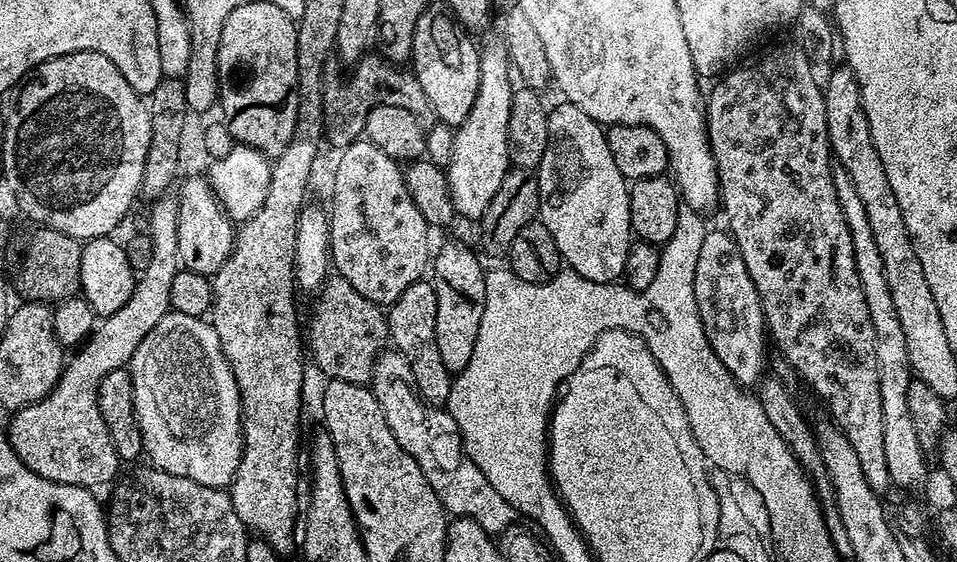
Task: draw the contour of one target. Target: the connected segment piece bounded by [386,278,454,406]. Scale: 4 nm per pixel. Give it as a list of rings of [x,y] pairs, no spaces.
[[[427,279],[415,280],[410,286],[406,286],[406,290],[402,290],[399,298],[387,309],[386,315],[391,347],[401,352],[406,362],[410,362],[420,399],[433,406],[447,405],[454,376],[446,370],[438,355],[438,338],[434,334],[434,322],[438,318],[435,288]]]

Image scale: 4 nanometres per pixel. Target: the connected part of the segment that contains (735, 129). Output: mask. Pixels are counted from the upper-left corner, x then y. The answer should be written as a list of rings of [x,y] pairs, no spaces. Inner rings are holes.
[[[800,46],[791,47],[776,48],[773,52],[766,53],[757,64],[752,64],[749,68],[737,67],[729,71],[727,75],[713,83],[717,84],[713,86],[712,93],[710,91],[707,93],[708,138],[712,142],[712,152],[716,158],[716,171],[720,174],[722,212],[724,208],[724,216],[728,219],[727,231],[736,241],[737,250],[760,295],[761,308],[764,311],[764,320],[770,333],[771,343],[773,345],[776,343],[780,347],[780,352],[788,359],[789,366],[816,391],[817,398],[828,407],[827,415],[846,434],[850,446],[854,446],[854,454],[858,454],[858,462],[862,465],[862,474],[866,474],[866,482],[870,482],[875,492],[884,494],[887,493],[887,488],[893,487],[893,482],[886,466],[882,398],[879,396],[878,362],[875,358],[875,330],[870,320],[870,311],[867,310],[866,298],[863,296],[862,282],[858,278],[858,270],[855,269],[850,228],[846,224],[846,217],[842,214],[842,207],[839,206],[838,196],[835,194],[832,177],[834,157],[828,141],[824,90],[817,73],[812,71],[807,51]]]

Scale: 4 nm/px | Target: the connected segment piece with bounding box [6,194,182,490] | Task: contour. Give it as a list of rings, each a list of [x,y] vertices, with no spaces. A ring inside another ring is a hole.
[[[165,194],[154,201],[151,201],[148,212],[148,228],[146,235],[154,246],[153,254],[150,258],[146,270],[139,273],[136,278],[136,285],[122,310],[114,310],[114,314],[103,317],[93,327],[92,335],[75,349],[76,352],[67,357],[64,365],[64,373],[60,376],[60,381],[52,388],[52,393],[44,397],[43,400],[27,404],[25,408],[15,409],[11,413],[12,421],[6,425],[8,441],[10,446],[22,458],[22,462],[34,470],[42,478],[50,482],[59,484],[73,484],[82,486],[89,490],[96,490],[99,484],[111,485],[117,479],[119,470],[122,467],[120,455],[114,450],[114,442],[110,438],[110,430],[106,430],[106,422],[102,422],[102,414],[96,405],[98,398],[98,386],[110,370],[118,370],[125,367],[132,360],[132,355],[138,346],[142,346],[142,338],[162,322],[162,318],[171,309],[170,286],[174,283],[174,278],[182,270],[180,255],[178,254],[178,199],[175,195]]]

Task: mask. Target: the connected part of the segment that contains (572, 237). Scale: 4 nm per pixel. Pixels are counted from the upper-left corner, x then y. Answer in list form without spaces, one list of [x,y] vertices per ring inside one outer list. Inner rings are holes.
[[[560,102],[548,113],[548,145],[546,154],[542,154],[542,162],[538,169],[540,182],[539,223],[550,230],[554,242],[560,251],[561,261],[571,271],[582,278],[590,278],[590,282],[599,284],[616,284],[623,277],[626,266],[626,254],[634,243],[634,233],[630,222],[629,181],[614,166],[614,158],[610,155],[610,146],[605,129],[597,124],[586,110],[578,110],[578,106]]]

